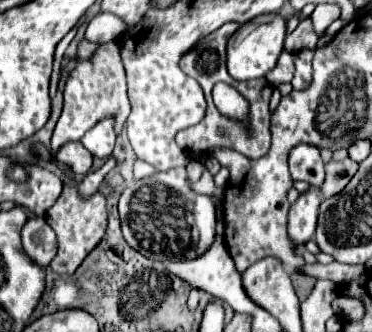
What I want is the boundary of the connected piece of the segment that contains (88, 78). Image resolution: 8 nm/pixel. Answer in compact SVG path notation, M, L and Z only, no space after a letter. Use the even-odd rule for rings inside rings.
M117 42L101 44L91 60L79 62L71 70L63 94L65 94L65 106L63 106L61 118L59 118L53 138L51 138L53 152L57 152L67 142L77 142L89 128L93 128L97 122L101 122L105 118L113 118L115 134L121 134L125 120L129 116L129 100L127 100L127 92L125 92L125 72L121 66Z

